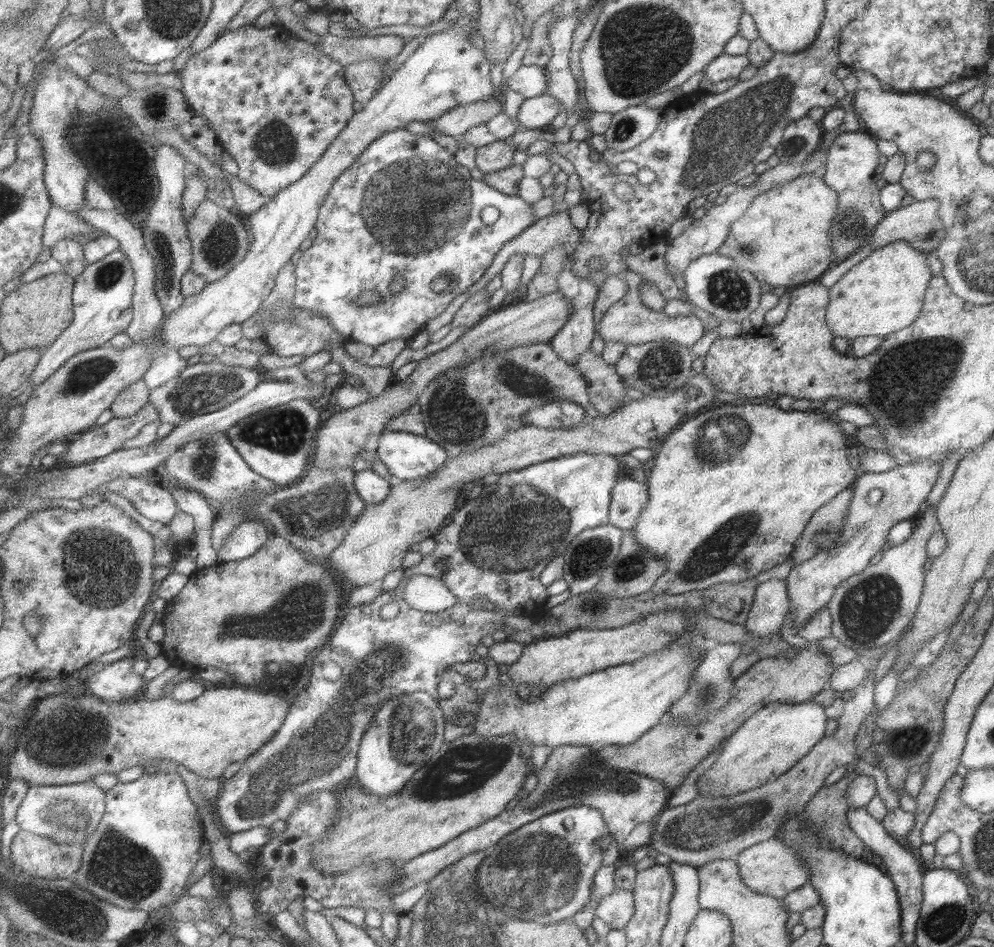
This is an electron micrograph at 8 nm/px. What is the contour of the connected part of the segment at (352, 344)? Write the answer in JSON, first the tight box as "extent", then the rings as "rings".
{"extent":[345,337,410,368],"rings":[[[400,337],[390,340],[381,346],[369,346],[368,344],[353,340],[345,341],[345,351],[349,352],[357,361],[368,368],[391,366],[395,358],[409,347],[410,339]]]}

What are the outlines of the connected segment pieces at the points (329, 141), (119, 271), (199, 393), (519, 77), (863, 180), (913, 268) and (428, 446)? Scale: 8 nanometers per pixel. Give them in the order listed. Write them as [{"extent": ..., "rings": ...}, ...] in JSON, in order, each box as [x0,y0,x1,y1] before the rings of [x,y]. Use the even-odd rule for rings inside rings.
[{"extent":[180,24,356,198],"rings":[[[275,24],[267,28],[251,26],[235,31],[226,31],[211,47],[191,56],[185,63],[180,75],[182,92],[186,95],[186,102],[195,110],[196,115],[207,119],[210,127],[217,132],[224,148],[237,162],[239,179],[254,188],[265,198],[274,198],[278,192],[284,191],[285,188],[307,175],[311,167],[316,162],[319,162],[321,157],[329,151],[334,141],[341,135],[341,132],[344,132],[344,129],[348,127],[349,121],[356,115],[355,110],[353,110],[356,97],[346,80],[344,68],[337,60],[333,60],[333,57],[326,55],[317,44],[301,40],[280,24]]]},{"extent":[22,248,136,390],"rings":[[[120,248],[115,252],[109,253],[105,258],[89,264],[88,267],[76,277],[76,284],[73,294],[74,302],[74,314],[75,318],[71,323],[71,326],[63,332],[63,335],[51,344],[50,348],[44,351],[44,356],[42,357],[37,370],[33,371],[31,377],[27,379],[27,384],[23,386],[22,390],[26,386],[38,386],[43,384],[45,380],[52,377],[59,368],[61,368],[65,363],[67,363],[73,356],[79,355],[81,352],[92,350],[93,348],[98,348],[108,344],[115,334],[121,334],[121,332],[128,332],[129,327],[134,319],[134,291],[136,290],[136,272],[129,260],[129,256],[123,252]]]},{"extent":[150,360,261,426],"rings":[[[214,360],[208,363],[198,362],[185,368],[179,376],[169,380],[167,384],[155,388],[151,393],[150,402],[161,414],[160,422],[169,422],[175,426],[202,414],[221,410],[243,398],[261,382],[261,374],[255,369],[243,366],[227,366]]]},{"extent":[507,65,550,99],"rings":[[[521,65],[519,70],[507,80],[508,88],[520,93],[525,99],[546,95],[550,88],[550,76],[546,66]]]},{"extent":[820,132,886,266],"rings":[[[847,132],[837,136],[828,147],[826,166],[820,175],[825,184],[829,185],[829,188],[837,193],[837,209],[833,225],[829,228],[829,239],[831,239],[831,262],[829,264],[831,266],[841,262],[841,260],[845,260],[847,256],[865,246],[869,235],[875,230],[875,226],[883,219],[883,216],[885,216],[885,211],[880,204],[876,180],[881,177],[886,157],[879,153],[875,142],[876,138],[867,132]]]},{"extent":[825,240,930,342],"rings":[[[895,240],[881,248],[873,249],[867,257],[853,265],[829,287],[829,304],[825,313],[825,322],[830,336],[846,338],[850,342],[857,337],[871,335],[884,337],[909,326],[921,312],[925,289],[930,278],[927,254],[911,248],[905,240]]]},{"extent":[375,430,449,481],"rings":[[[385,430],[380,438],[375,442],[377,454],[385,462],[390,472],[401,481],[411,481],[415,479],[425,479],[433,473],[437,473],[449,459],[449,454],[441,444],[437,444],[428,436],[417,433]]]}]

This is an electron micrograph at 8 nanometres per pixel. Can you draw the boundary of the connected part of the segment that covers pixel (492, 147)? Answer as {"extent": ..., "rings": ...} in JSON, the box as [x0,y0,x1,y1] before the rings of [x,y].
{"extent":[477,141,516,173],"rings":[[[496,141],[479,147],[477,152],[477,168],[483,173],[499,172],[515,165],[516,149],[506,141]]]}

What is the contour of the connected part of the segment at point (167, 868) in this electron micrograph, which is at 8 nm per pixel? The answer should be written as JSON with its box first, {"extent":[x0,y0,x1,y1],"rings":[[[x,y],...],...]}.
{"extent":[75,770,205,912],"rings":[[[159,770],[154,773],[145,773],[143,777],[130,783],[119,781],[119,784],[117,784],[115,788],[107,792],[107,796],[107,814],[105,814],[98,830],[85,842],[85,864],[83,864],[83,870],[75,874],[75,884],[79,883],[83,889],[89,889],[89,891],[95,893],[97,897],[111,901],[111,903],[123,908],[156,912],[163,906],[171,904],[172,902],[176,903],[184,894],[185,884],[187,880],[189,880],[189,876],[191,876],[195,864],[199,862],[199,852],[201,852],[201,846],[203,846],[204,843],[203,836],[205,835],[199,808],[197,808],[197,804],[191,800],[189,788],[187,788],[183,776],[177,774],[177,772],[164,773]]]}

